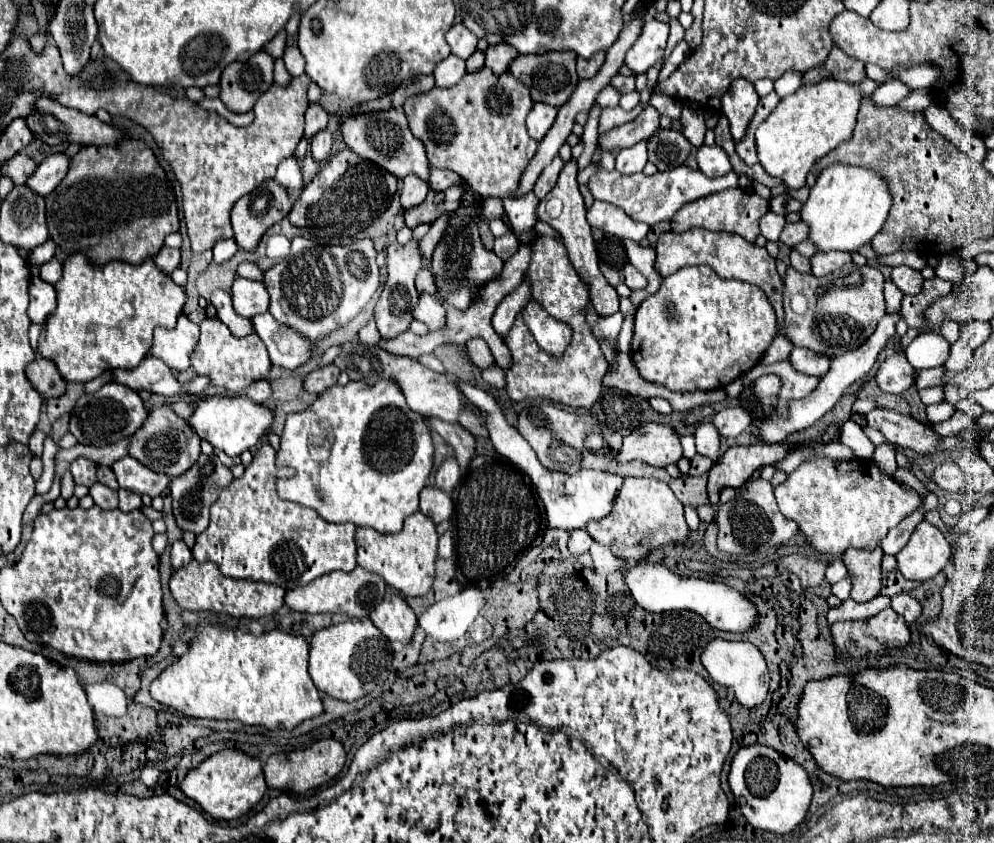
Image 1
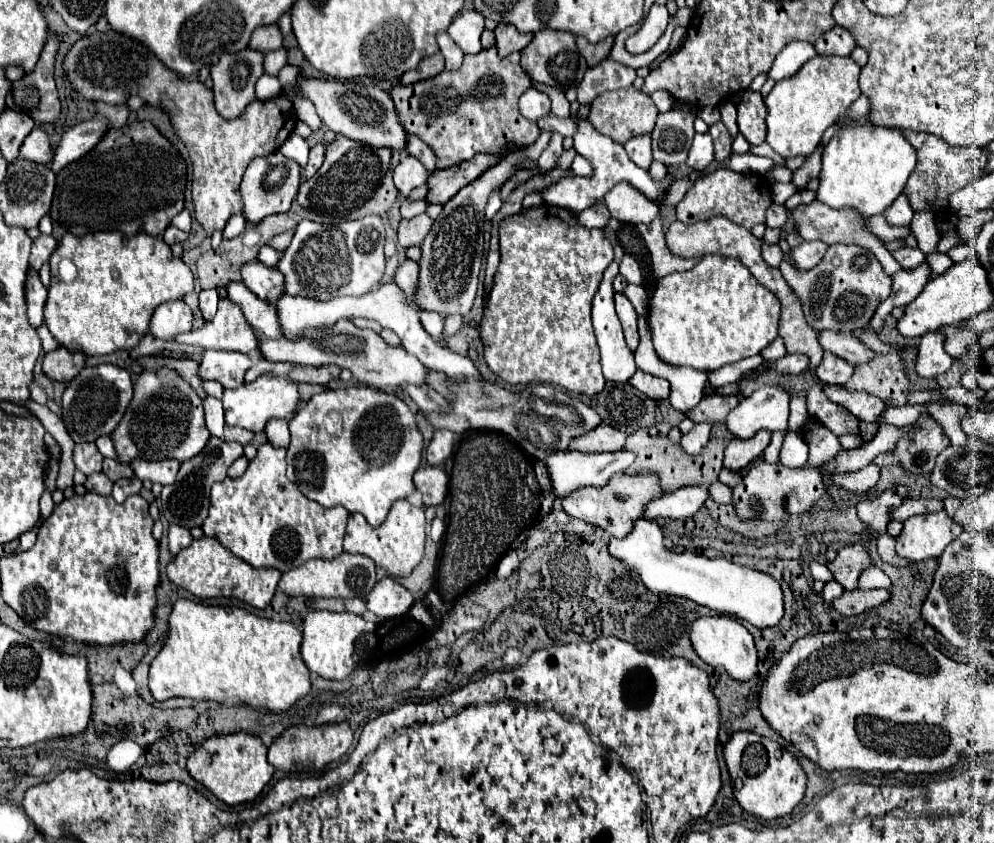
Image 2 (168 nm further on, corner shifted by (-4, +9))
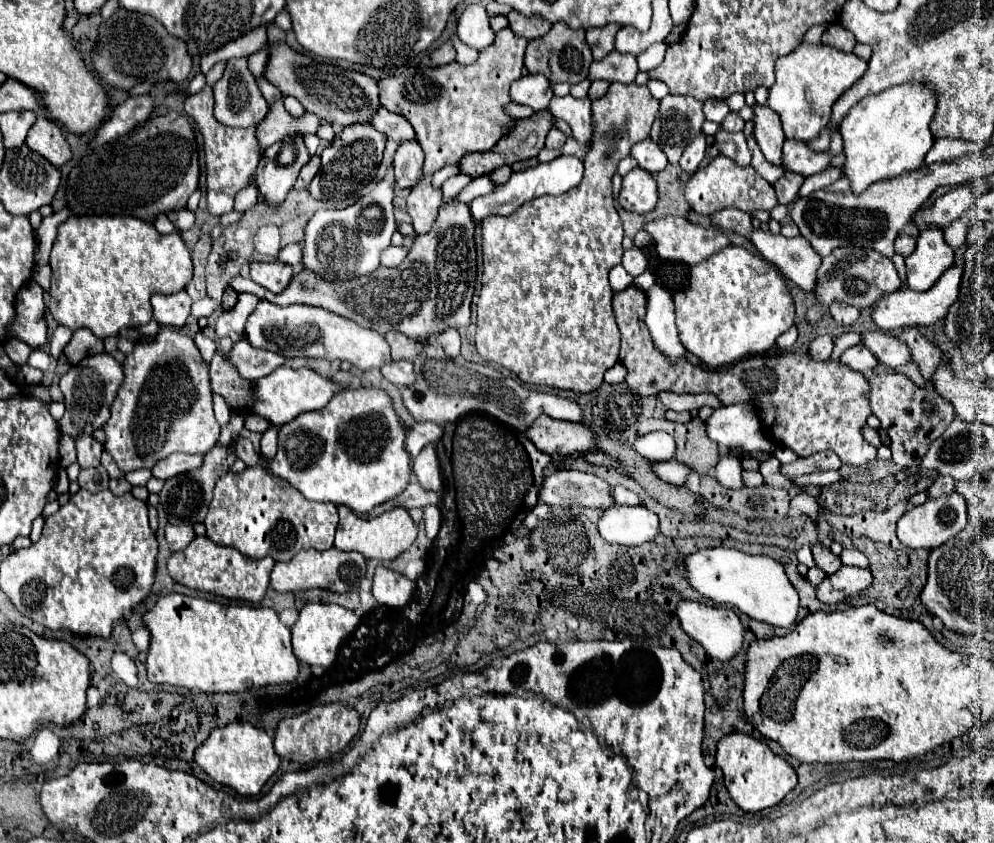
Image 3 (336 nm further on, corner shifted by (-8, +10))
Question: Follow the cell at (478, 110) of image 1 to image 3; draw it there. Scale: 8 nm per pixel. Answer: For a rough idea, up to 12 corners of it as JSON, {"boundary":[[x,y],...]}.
{"boundary":[[527,39],[471,65],[407,69],[379,99],[415,129],[425,175],[489,151]]}

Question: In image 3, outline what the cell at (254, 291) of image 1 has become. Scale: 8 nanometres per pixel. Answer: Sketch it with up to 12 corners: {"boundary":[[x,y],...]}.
{"boundary":[[281,261],[251,263],[251,279],[281,293],[293,267]]}

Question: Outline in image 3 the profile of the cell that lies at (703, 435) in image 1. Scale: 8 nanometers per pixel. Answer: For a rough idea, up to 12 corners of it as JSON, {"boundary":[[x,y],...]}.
{"boundary":[[663,285],[647,291],[653,343],[671,359],[685,357],[675,327],[673,295]]}

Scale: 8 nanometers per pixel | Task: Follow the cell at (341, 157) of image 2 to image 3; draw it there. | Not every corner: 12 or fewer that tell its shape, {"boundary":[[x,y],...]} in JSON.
{"boundary":[[353,123],[321,153],[311,195],[351,199],[375,179],[387,137]]}

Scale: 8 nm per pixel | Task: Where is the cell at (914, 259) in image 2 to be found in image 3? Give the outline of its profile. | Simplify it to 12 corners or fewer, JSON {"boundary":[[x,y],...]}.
{"boundary":[[909,235],[895,239],[895,251],[903,257],[915,249],[915,237]]}

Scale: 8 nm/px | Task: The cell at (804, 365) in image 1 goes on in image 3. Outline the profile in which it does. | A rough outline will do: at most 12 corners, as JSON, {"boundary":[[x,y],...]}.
{"boundary":[[883,331],[863,333],[879,363],[897,369],[911,361],[909,347]]}

